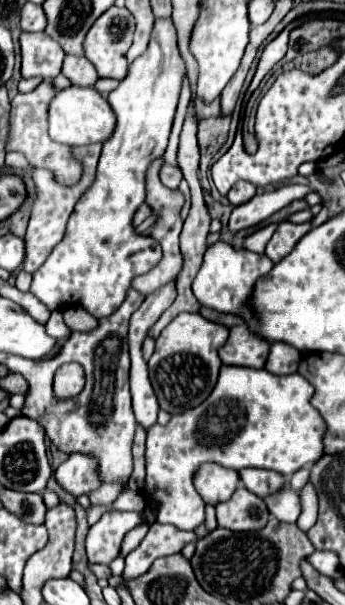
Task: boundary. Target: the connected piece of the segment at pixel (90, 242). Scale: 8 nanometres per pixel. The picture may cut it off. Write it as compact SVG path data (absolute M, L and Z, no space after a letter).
M155 18L147 50L139 58L133 60L125 80L119 82L119 86L107 96L117 116L117 124L115 124L113 136L107 138L107 142L103 144L103 152L101 152L99 166L97 166L97 178L93 186L77 202L61 244L57 244L57 248L51 252L47 262L33 273L31 292L43 304L47 304L49 310L57 310L67 304L81 304L95 318L109 316L125 300L131 280L137 274L149 272L161 260L161 244L149 236L137 236L131 226L131 218L135 210L139 208L139 204L145 200L147 166L155 158L163 156L167 148L175 108L177 108L181 86L183 86L183 76L185 76L185 62L177 46L175 24L171 18Z

